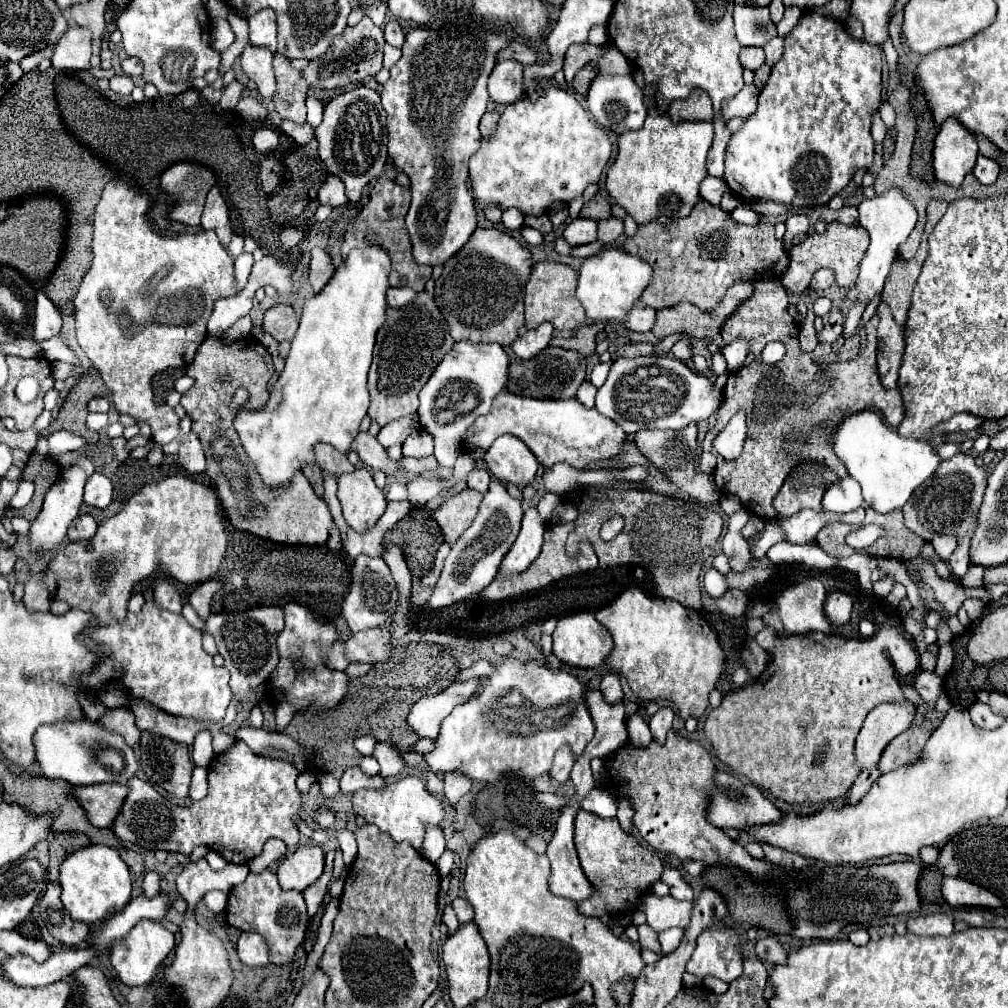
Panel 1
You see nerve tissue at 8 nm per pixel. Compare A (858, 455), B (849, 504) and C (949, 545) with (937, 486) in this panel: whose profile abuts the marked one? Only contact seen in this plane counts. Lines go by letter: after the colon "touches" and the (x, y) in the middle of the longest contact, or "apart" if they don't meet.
A: touches (921, 483)
B: apart
C: touches (953, 536)

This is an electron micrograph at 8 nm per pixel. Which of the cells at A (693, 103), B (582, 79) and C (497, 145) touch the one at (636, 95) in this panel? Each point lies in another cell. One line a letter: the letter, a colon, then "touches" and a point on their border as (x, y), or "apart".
A: apart
B: touches (591, 83)
C: touches (595, 121)

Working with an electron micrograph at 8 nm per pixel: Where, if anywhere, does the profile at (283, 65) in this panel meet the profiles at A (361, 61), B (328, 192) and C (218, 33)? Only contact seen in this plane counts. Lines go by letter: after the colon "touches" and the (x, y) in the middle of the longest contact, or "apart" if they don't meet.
A: touches (305, 81)
B: apart
C: apart

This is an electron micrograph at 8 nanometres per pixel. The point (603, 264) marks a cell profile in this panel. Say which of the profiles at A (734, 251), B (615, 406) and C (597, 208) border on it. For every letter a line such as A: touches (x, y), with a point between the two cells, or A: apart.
A: touches (646, 263)
B: apart
C: apart

